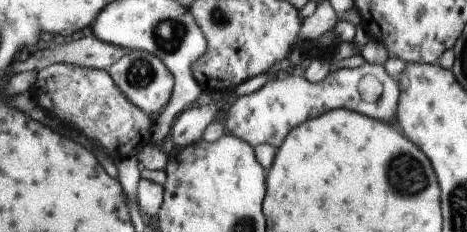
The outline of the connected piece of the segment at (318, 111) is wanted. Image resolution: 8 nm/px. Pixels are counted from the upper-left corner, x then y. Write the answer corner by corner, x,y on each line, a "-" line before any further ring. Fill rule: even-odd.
366,62
353,69
341,68
330,72
324,80
317,83
308,82
300,74
278,76
268,79
254,92
232,98
226,108
224,128
226,133
240,137
240,140
251,147
270,144
277,149
292,128
338,107
396,125
398,95
397,80
392,80
384,72
382,65
370,65

